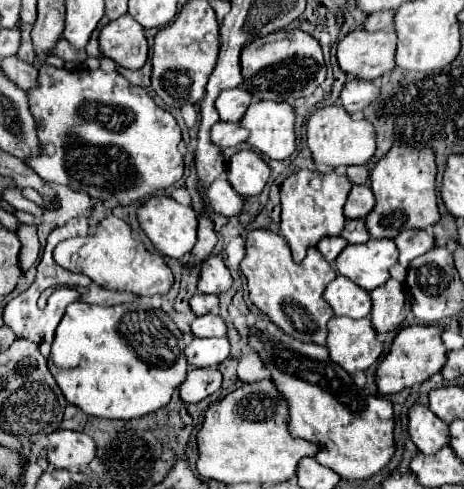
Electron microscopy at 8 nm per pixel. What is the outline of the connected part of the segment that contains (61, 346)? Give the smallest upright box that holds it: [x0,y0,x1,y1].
[49,301,187,419]

